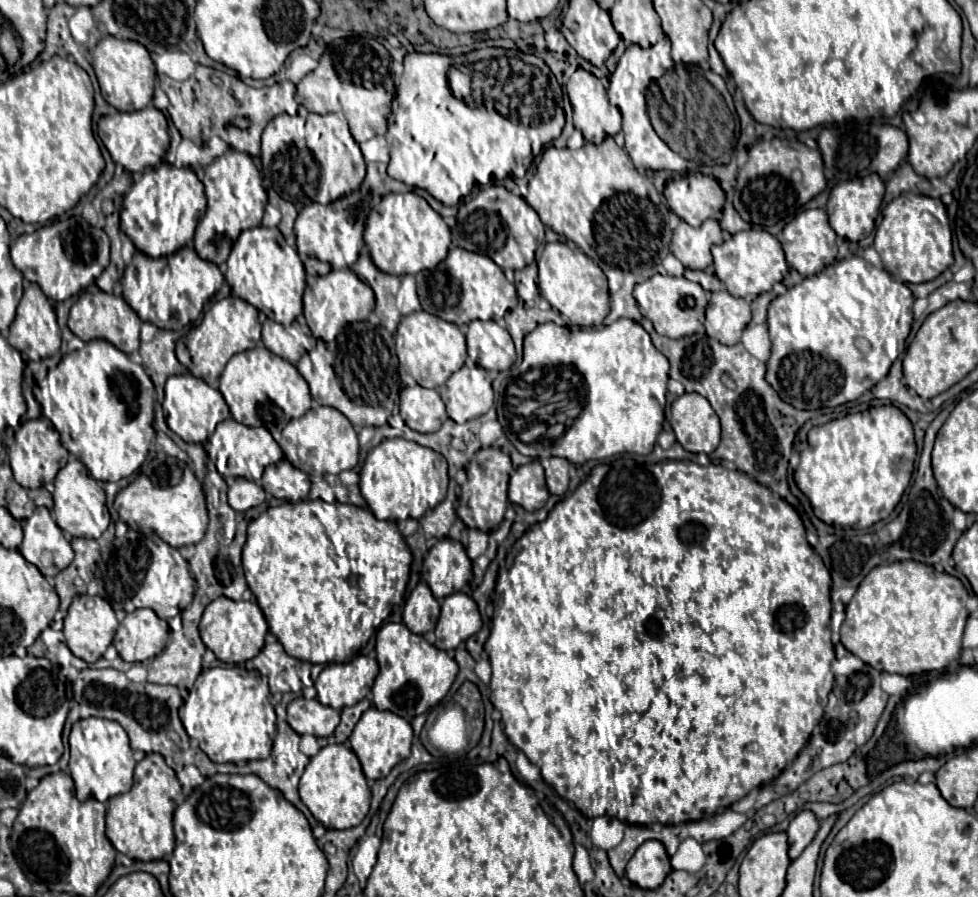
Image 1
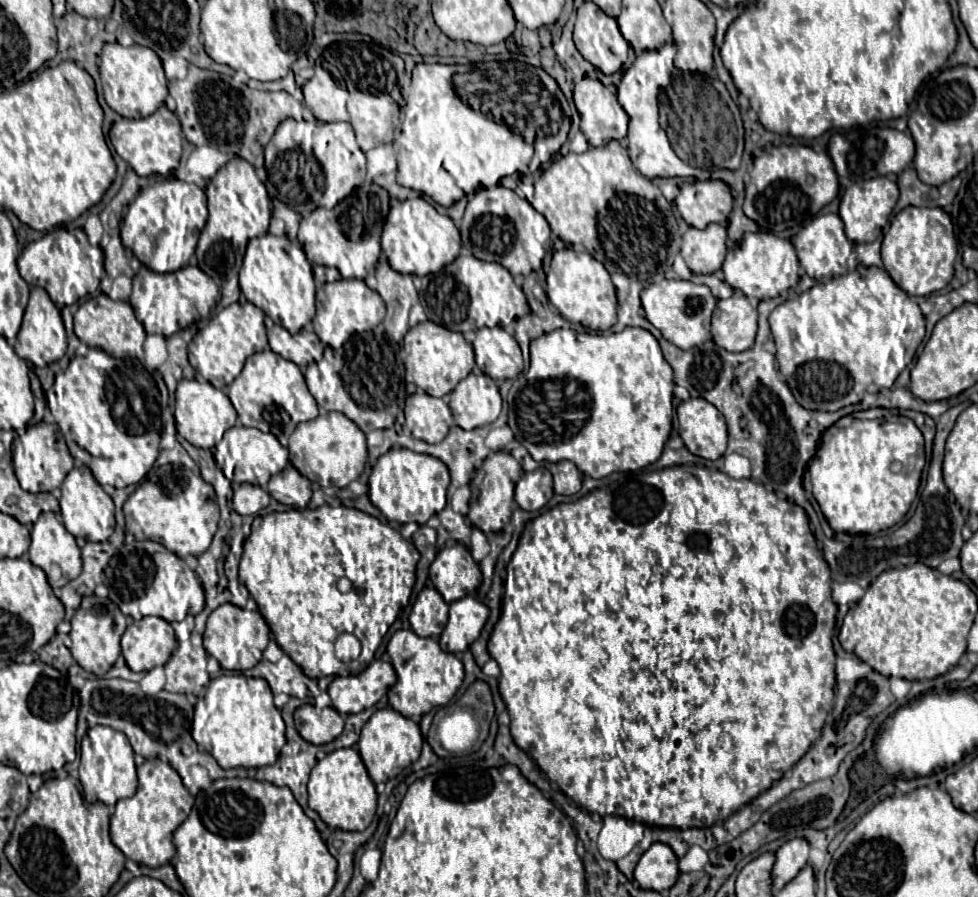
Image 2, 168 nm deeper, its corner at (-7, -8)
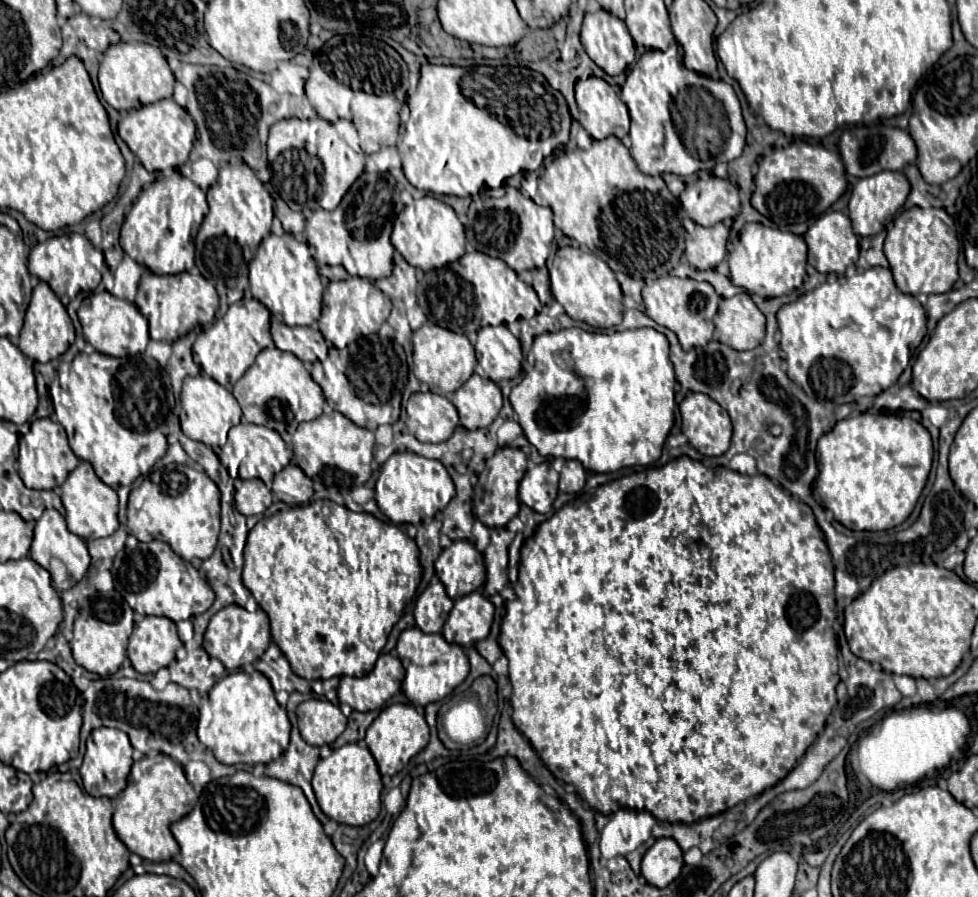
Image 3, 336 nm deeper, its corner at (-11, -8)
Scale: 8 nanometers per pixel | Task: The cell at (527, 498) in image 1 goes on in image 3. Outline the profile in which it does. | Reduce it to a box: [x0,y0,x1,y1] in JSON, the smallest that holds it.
[519,463,559,513]

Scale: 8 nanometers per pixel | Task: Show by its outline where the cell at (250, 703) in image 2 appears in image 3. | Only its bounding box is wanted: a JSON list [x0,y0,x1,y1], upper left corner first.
[197,671,291,763]

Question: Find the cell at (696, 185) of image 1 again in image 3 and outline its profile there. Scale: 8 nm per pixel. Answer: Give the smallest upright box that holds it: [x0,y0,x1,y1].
[679,174,741,225]

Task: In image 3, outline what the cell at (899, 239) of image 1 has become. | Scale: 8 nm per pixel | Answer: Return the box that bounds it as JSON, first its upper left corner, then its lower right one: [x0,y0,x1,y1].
[883,207,961,293]

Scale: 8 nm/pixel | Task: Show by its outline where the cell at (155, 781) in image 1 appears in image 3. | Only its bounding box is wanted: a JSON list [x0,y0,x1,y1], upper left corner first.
[113,753,197,861]

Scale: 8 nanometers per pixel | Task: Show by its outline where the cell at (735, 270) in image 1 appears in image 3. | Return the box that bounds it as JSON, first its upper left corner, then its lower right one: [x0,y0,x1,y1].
[729,223,807,297]

